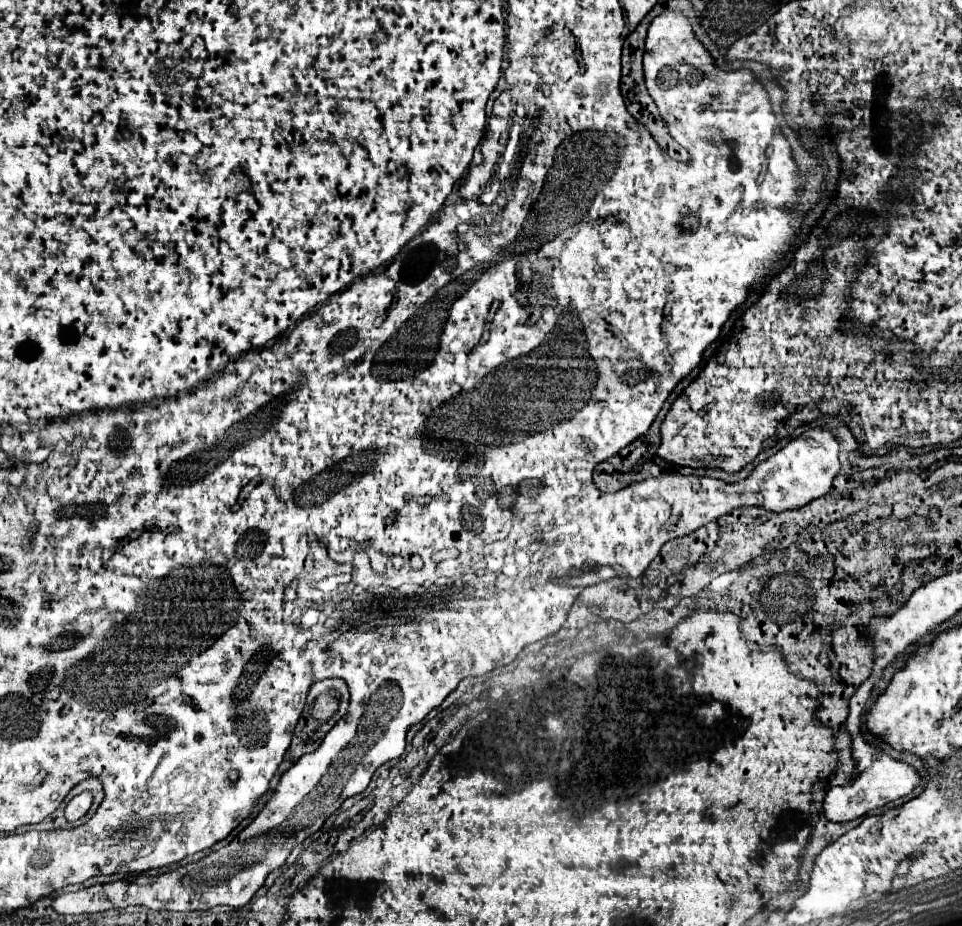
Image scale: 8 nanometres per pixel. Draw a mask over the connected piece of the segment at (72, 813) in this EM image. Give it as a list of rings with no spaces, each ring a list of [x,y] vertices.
[[[80,792],[78,796],[74,796],[74,798],[68,802],[68,806],[66,806],[66,812],[64,812],[66,818],[68,818],[68,820],[78,820],[78,818],[82,818],[82,816],[90,810],[92,800],[94,800],[92,792]]]

